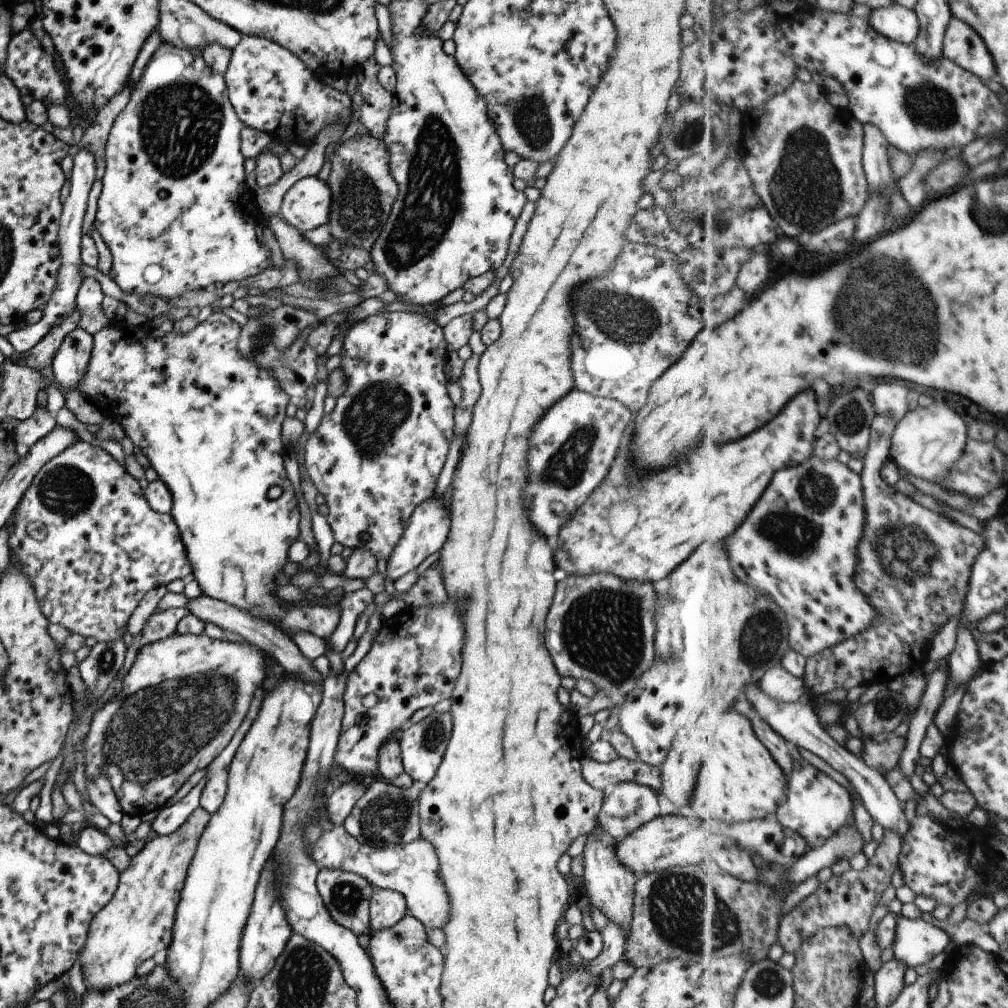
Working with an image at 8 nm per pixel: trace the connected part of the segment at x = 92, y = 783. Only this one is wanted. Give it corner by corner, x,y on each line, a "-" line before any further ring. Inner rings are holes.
94,776
91,778
89,782
86,782
85,792
87,792
90,804
95,806
109,820
111,831
116,829
123,814
120,803
113,796
113,790
109,786
107,776

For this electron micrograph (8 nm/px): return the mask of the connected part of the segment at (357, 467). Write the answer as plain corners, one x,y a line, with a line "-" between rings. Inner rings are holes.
409,311
396,312
380,312
369,316
364,320
359,320
355,324
351,324
343,336
341,336
341,349
339,351
339,366
343,370
344,378
347,382
345,392
339,398
335,399
335,406
329,414
325,414
317,428
311,434
304,437
303,464
305,472
311,484
315,486
315,490
324,498
325,506
327,506
328,514
325,518
335,544
341,544
343,548
347,547
351,550
363,548
369,550
373,554
375,560
384,560
386,562
393,550
393,546
397,544
397,540
401,538
403,530
407,528
407,523
415,506
433,496
433,488
437,482
437,476
443,468
443,462
447,458
447,450
449,450
449,442
452,438
452,428
454,425
453,414
454,404
451,403
447,392
445,391
445,382
447,376
443,372
445,360
447,360
447,352
445,350
445,340
441,332
441,327
425,314
412,313

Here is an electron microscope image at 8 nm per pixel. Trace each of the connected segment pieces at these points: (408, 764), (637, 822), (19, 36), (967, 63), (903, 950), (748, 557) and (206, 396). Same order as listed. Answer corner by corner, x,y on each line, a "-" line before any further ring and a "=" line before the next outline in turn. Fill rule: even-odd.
433,711
423,720
408,725
399,732
399,750
402,767
405,774
413,782
423,782
427,784
435,776
443,756
443,750
447,746
452,729
450,713
436,713
=
623,782
604,790
596,824
619,842
655,817
659,817
657,793
636,782
=
29,26
18,33
12,33
6,48
2,73
11,80
20,96
29,94
31,98
44,104
68,105
66,108
73,106
68,98
67,88
65,88
65,79
63,75
59,74
55,58
51,58
47,52
43,52
39,40
32,35
=
953,17
949,22
943,52
949,60
953,60
965,70
971,70
973,74
979,74
979,78
983,78
985,82
993,80
997,74
995,60
983,38
974,27
963,22
963,19
=
899,915
893,950
896,959
908,967
927,964
944,952
949,943
954,944
943,928
922,919
911,920
=
811,456
801,466
795,468
785,468
779,474
775,474
771,486
767,488
767,494
763,494
763,498
759,500
759,506
755,506
755,510
751,512
751,518
747,518
747,522
733,534
733,538
727,542
727,552
731,558
731,566
733,572
737,574
739,580
743,580
745,584
759,588
765,596
773,598
785,612
787,622
789,622
789,646
795,652
804,654
808,659
815,654
822,653
825,648
831,648
847,638
853,638
861,632
865,632
869,626
873,626
873,622
877,620
877,610
873,608
873,604
869,602
869,598
857,588
855,584
855,574
857,574
857,564
859,564
859,544
865,536
866,526
866,491
862,482
862,475
856,474
843,462
839,460
827,460
817,456
=
211,313
206,320
198,323
187,334
179,335
171,331
162,338
153,338
151,332
153,330
151,330
149,324
132,326
125,324
123,319
115,319
111,320
109,326
105,326
103,330
92,334
92,350
89,354
89,362
87,362
87,372
85,372
83,380
79,382
77,390
86,394
104,417
111,418
121,426
124,436
127,436
132,444
139,448
149,461
150,467
156,472
157,478
169,490
172,500
169,514
179,531
179,538
183,543
183,548
185,548
187,562
191,566
191,574
197,582
201,594
225,602
229,606
235,606
239,610
245,610
255,618
271,622
287,638
291,638
297,632
307,632
307,634
320,639
328,638
335,630
337,622
339,622
340,614
337,614
339,610
335,610
335,608
329,610
329,608
315,605
299,606
275,597
275,588
278,587
275,578
281,572
285,562
288,561
287,550
289,546
296,539
299,539
299,510
297,509
293,487
285,476
285,468
282,464
282,452
285,449
283,449
280,439
281,424
286,417
285,406
289,402
288,394
285,394
279,388
277,380
271,378
269,370
260,370
253,364
253,360
247,360
245,356
239,354
239,350
237,350
239,325
225,314
-
273,486
279,486
281,494
276,499
269,499
267,490

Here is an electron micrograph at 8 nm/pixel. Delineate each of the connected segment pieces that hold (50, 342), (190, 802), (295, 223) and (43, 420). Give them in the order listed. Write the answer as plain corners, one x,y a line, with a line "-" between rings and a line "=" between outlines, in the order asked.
73,308
69,318
65,318
57,326
49,328
49,334
45,334
44,338
39,340
39,345
36,348
22,352
21,356
17,358
16,364
20,367
29,367
31,370
35,369
36,371
50,366
51,358
53,358
55,350
59,348
61,340
63,340
66,334
69,334
71,330
77,327
79,318
81,316
79,316
77,308
=
205,776
201,777
178,802
161,807
151,822
152,835
166,835
177,830
187,820
187,816
199,807
198,798
203,786
205,786
=
317,176
301,178
281,197
280,217
299,232
327,224
331,192
326,181
320,180
=
35,407
35,412
29,416
25,423
16,426
11,432
18,458
23,458
35,442
45,437
45,434
49,434
54,424
53,418
47,414
45,408

